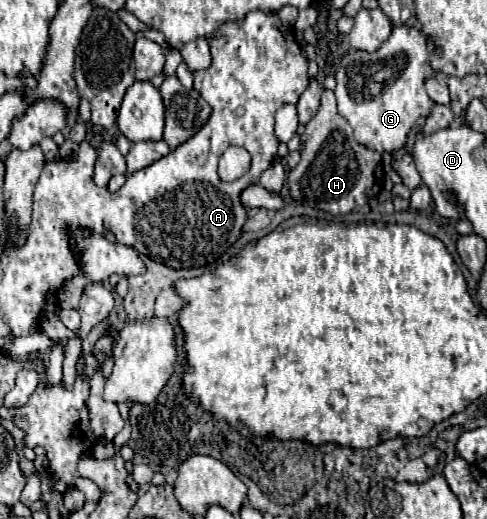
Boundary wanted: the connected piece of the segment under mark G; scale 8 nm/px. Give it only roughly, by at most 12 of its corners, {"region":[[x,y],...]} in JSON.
{"region":[[394,27],[374,53],[350,49],[336,101],[354,139],[406,145],[432,99],[430,39]]}

